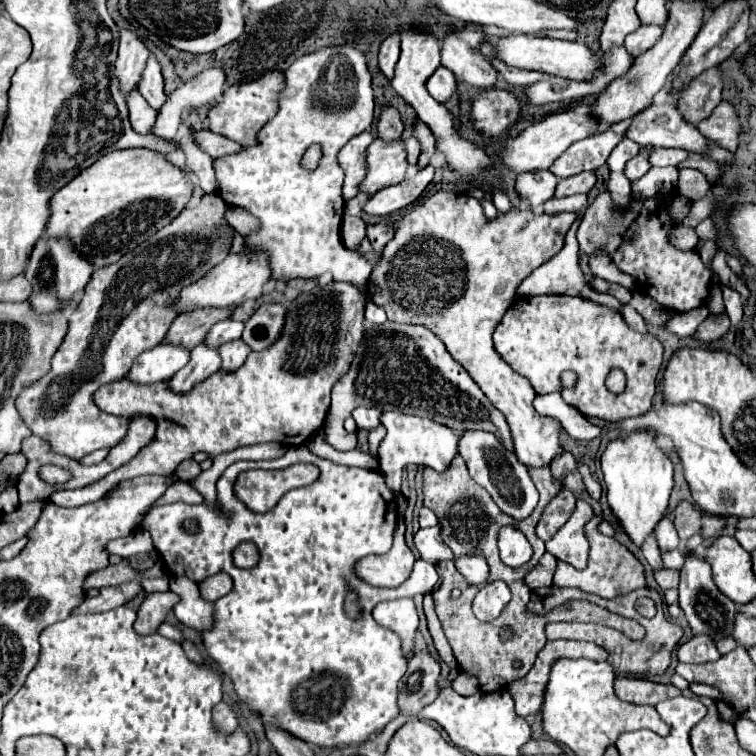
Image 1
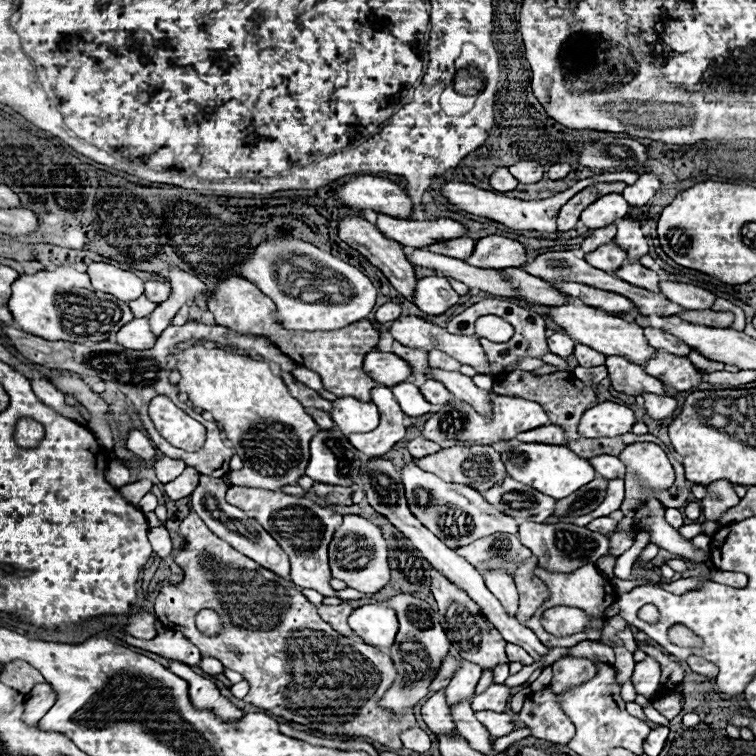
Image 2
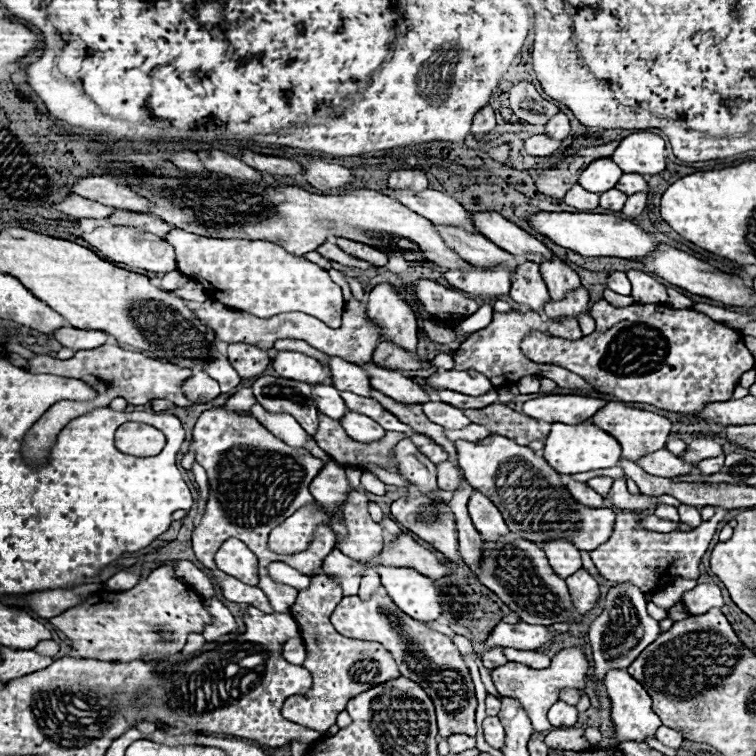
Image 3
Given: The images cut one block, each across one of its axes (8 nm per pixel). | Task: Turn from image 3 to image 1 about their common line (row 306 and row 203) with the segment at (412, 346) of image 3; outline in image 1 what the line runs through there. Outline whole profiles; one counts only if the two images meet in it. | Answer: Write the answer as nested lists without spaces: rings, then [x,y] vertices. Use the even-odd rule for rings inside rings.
[[[426,166],[414,178],[402,180],[400,184],[394,184],[386,190],[378,190],[378,194],[374,194],[364,204],[362,210],[366,214],[372,214],[372,216],[386,216],[386,214],[392,214],[396,210],[402,210],[424,192],[424,188],[432,182],[432,176],[434,176],[434,168]]]

